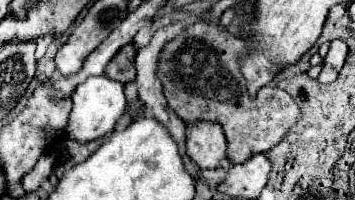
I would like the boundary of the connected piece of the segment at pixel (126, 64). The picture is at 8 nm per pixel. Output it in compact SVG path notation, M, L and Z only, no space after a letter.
M132 43L124 45L108 63L106 67L106 75L114 81L120 83L130 83L136 79L136 69L134 69L134 57L136 57L136 49Z

